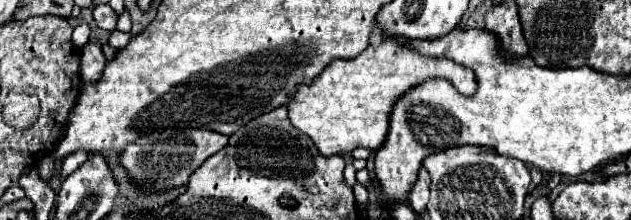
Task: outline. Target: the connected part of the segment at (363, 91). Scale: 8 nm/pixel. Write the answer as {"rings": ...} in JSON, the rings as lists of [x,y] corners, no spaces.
{"rings":[[[388,38],[380,46],[368,46],[354,60],[334,60],[310,86],[302,84],[286,108],[290,122],[314,140],[322,156],[346,154],[360,146],[378,150],[386,142],[390,112],[398,98],[430,78],[448,80],[464,96],[472,96],[478,88],[474,70],[450,58],[424,56]]]}

